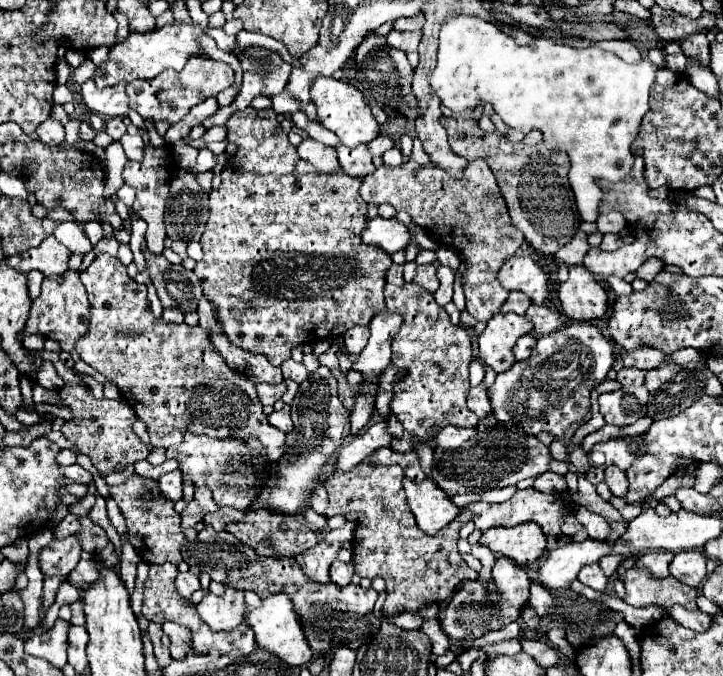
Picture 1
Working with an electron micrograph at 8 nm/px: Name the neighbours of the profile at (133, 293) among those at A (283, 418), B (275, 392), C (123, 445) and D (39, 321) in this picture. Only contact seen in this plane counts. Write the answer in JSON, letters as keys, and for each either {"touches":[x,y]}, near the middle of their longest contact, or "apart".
{"A":{"touches":[275,426]},"B":{"touches":[257,395]},"C":{"touches":[129,406]},"D":{"touches":[89,318]}}

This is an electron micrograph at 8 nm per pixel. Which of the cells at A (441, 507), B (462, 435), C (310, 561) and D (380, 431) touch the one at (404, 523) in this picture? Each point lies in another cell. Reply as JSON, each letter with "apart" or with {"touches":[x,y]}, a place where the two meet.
{"A":{"touches":[414,516]},"B":"apart","C":{"touches":[354,532]},"D":{"touches":[351,469]}}

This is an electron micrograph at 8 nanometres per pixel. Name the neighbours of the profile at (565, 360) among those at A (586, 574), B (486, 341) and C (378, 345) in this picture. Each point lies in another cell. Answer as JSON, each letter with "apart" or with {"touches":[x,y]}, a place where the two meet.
{"A":"apart","B":{"touches":[507,369]},"C":"apart"}

